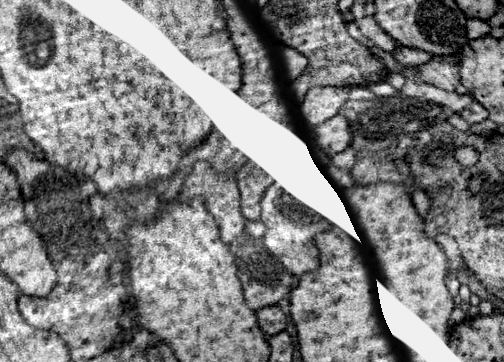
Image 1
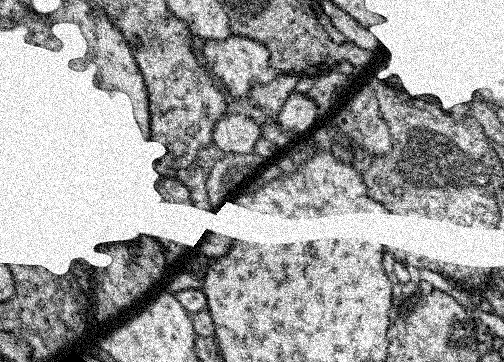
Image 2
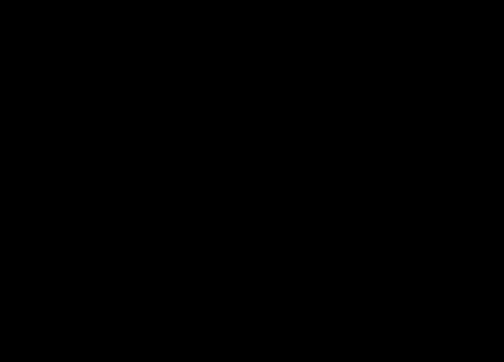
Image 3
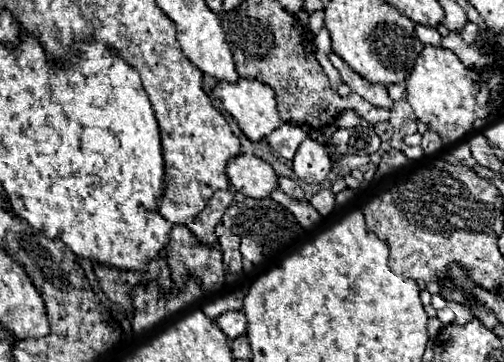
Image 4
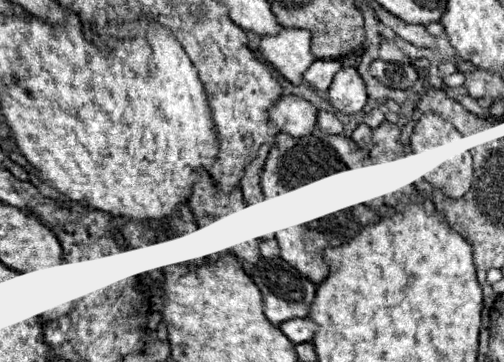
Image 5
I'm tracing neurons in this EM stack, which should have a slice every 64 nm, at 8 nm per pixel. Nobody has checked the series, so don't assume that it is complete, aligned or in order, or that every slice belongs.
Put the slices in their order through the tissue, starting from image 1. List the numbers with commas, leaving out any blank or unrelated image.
1, 2, 4, 5

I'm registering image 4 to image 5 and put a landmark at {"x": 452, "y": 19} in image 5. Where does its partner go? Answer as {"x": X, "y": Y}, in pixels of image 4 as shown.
{"x": 416, "y": 83}

